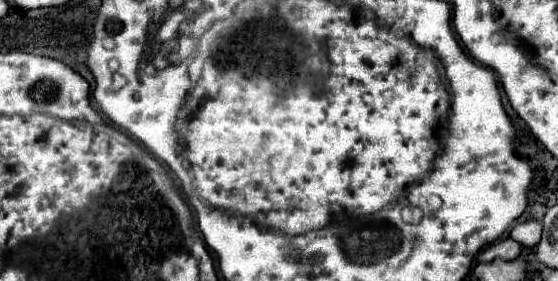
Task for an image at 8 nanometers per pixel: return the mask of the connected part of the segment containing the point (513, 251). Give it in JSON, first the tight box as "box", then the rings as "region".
{"box":[478,238,522,262],"region":[[[504,238],[504,240],[500,240],[500,242],[494,242],[494,244],[486,246],[486,248],[480,252],[478,260],[480,260],[480,262],[492,262],[494,258],[514,260],[514,258],[520,256],[520,252],[522,252],[522,244],[520,244],[520,242],[514,242],[512,238]]]}

